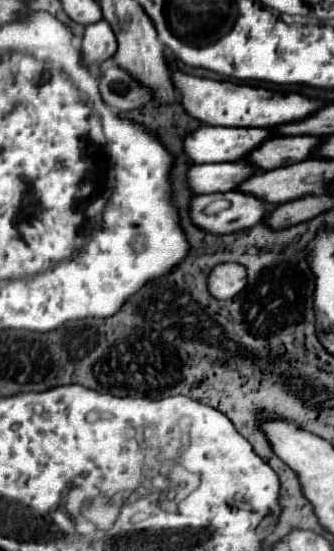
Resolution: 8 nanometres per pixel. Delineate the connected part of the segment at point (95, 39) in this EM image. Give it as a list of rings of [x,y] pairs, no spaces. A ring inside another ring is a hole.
[[[99,20],[87,26],[81,50],[83,50],[83,62],[85,64],[91,62],[91,66],[111,58],[117,50],[117,38],[115,32],[111,30],[111,24],[107,24],[107,20]]]

